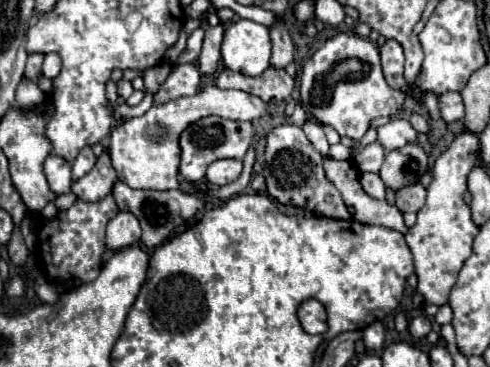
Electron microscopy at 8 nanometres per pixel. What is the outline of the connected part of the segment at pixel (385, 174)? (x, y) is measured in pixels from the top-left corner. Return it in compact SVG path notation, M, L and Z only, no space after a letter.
M411 143L401 149L389 151L379 175L385 187L399 191L413 183L419 183L427 171L429 171L427 153L419 145Z

